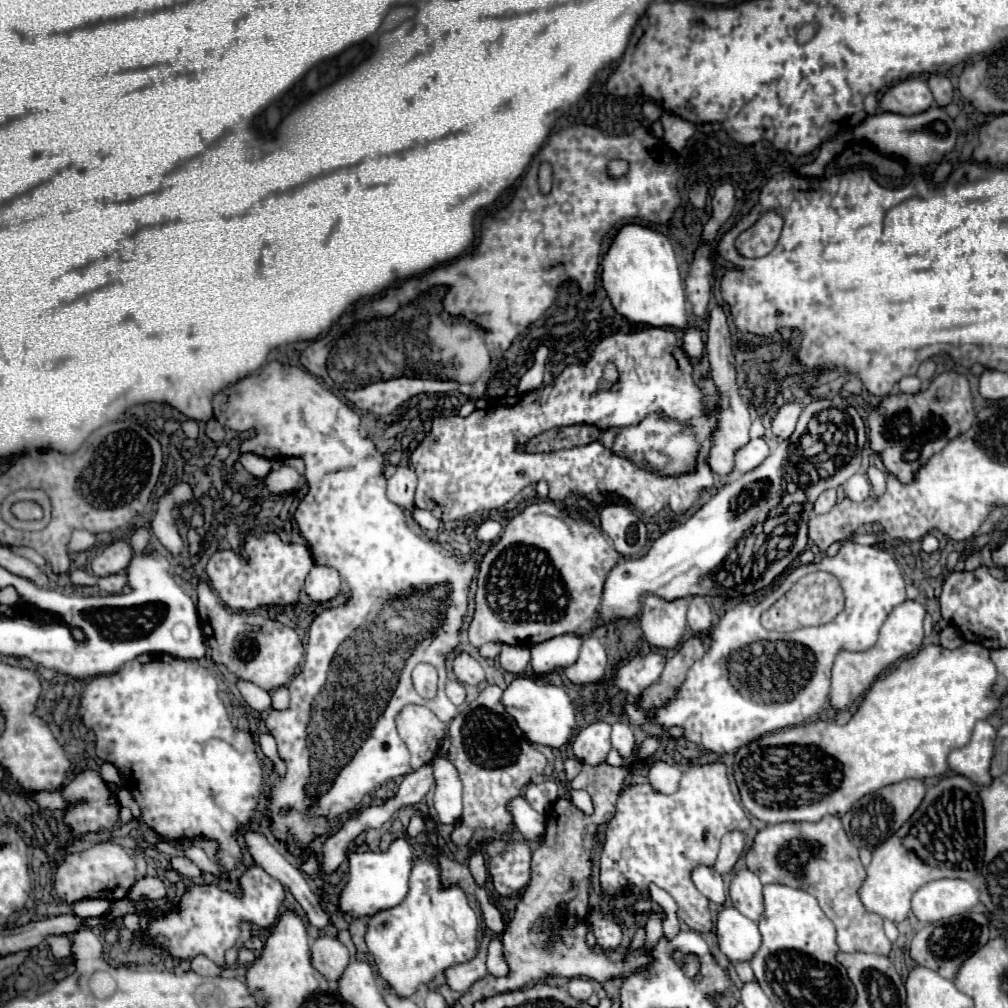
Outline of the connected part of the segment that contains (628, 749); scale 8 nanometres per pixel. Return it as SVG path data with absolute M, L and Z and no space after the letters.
M616 722L612 726L612 746L624 756L632 756L636 747L632 726L629 723Z

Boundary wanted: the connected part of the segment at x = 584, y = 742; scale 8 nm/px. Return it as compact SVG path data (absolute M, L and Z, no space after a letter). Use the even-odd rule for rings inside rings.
M590 724L572 742L574 754L582 764L598 766L610 752L610 724Z

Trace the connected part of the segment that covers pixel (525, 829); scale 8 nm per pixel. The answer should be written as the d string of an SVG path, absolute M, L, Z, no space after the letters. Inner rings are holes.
M522 796L512 800L512 804L508 808L510 808L510 812L514 816L514 824L520 830L520 834L524 836L524 840L528 840L528 842L542 842L544 840L546 818L542 814L538 814Z

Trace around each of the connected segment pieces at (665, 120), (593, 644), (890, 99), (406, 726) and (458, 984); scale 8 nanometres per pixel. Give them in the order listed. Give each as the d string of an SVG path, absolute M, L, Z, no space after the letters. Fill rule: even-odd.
M664 112L660 120L662 120L662 126L664 126L664 140L666 140L666 144L676 154L680 154L682 148L686 146L688 138L694 134L696 126L692 122L688 122L688 120L676 116L676 114L670 114L670 112Z
M588 636L580 650L580 660L570 668L564 668L564 674L572 684L580 684L580 686L596 684L604 678L606 666L608 666L608 658L604 646L596 638Z
M926 78L902 80L894 88L890 88L880 100L880 108L884 112L896 114L916 114L928 110L930 106L934 106L934 98Z
M424 706L404 708L396 718L398 734L410 750L410 766L418 770L438 756L438 742L444 738L448 724L438 720L436 714Z
M480 944L480 950L478 950L478 956L470 962L464 962L464 964L458 964L458 966L452 966L448 968L446 972L446 978L448 978L448 986L456 992L466 992L470 990L470 986L484 978L486 976L486 946Z

